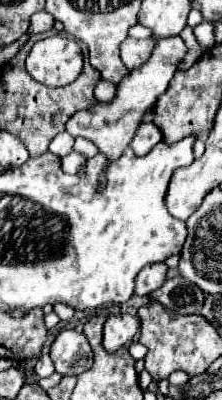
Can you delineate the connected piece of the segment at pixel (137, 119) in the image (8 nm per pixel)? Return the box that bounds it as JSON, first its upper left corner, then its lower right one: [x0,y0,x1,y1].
[66,36,186,160]

